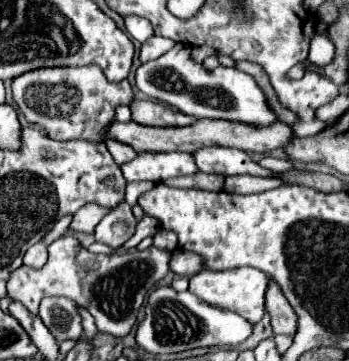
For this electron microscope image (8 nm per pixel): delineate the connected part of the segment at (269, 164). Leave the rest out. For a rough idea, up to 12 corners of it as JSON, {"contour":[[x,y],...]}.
{"contour":[[272,156],[260,158],[262,168],[286,172],[294,168],[290,160],[278,160]]}

